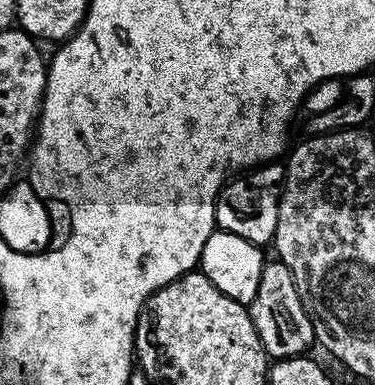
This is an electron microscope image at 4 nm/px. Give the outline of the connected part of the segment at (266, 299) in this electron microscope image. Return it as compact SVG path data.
M278 260L268 261L261 272L261 284L257 284L257 296L249 303L249 313L257 328L257 336L264 350L272 359L293 358L302 355L315 342L315 329L311 317L297 296L293 276L289 268Z

